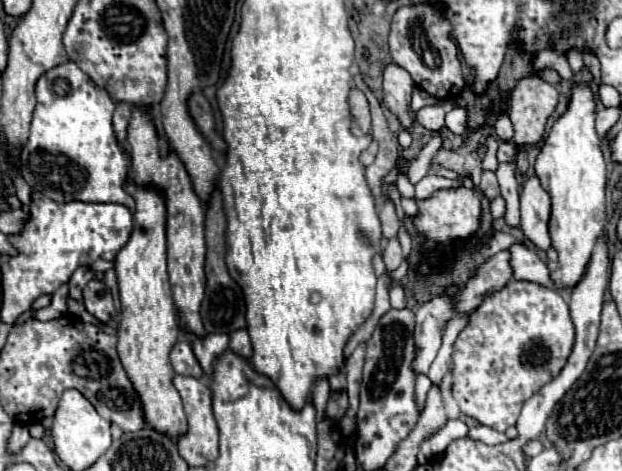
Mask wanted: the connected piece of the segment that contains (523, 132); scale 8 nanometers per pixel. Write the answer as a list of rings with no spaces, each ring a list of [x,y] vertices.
[[[522,77],[510,93],[510,119],[514,125],[512,143],[526,147],[538,143],[554,107],[558,91],[540,77]]]

